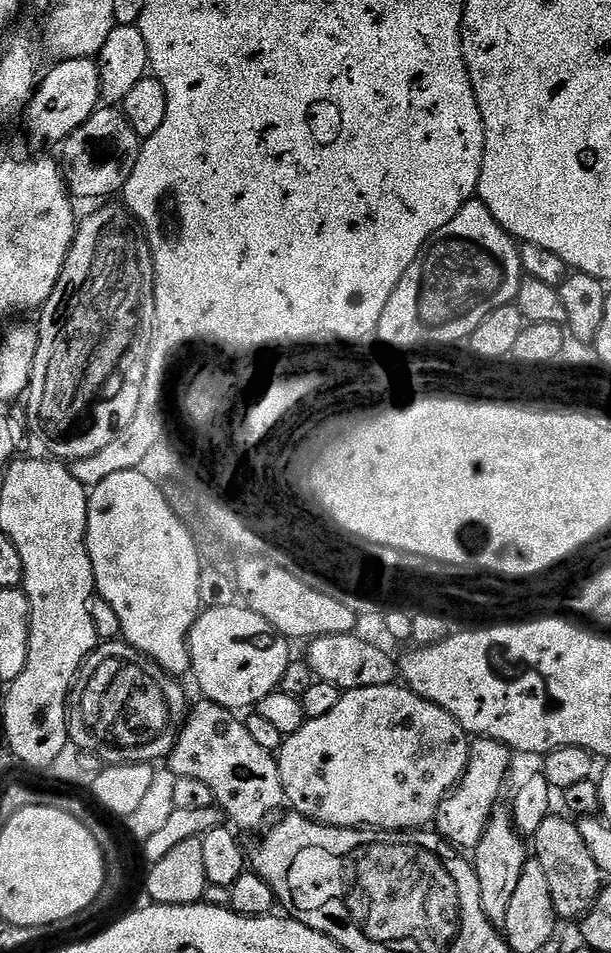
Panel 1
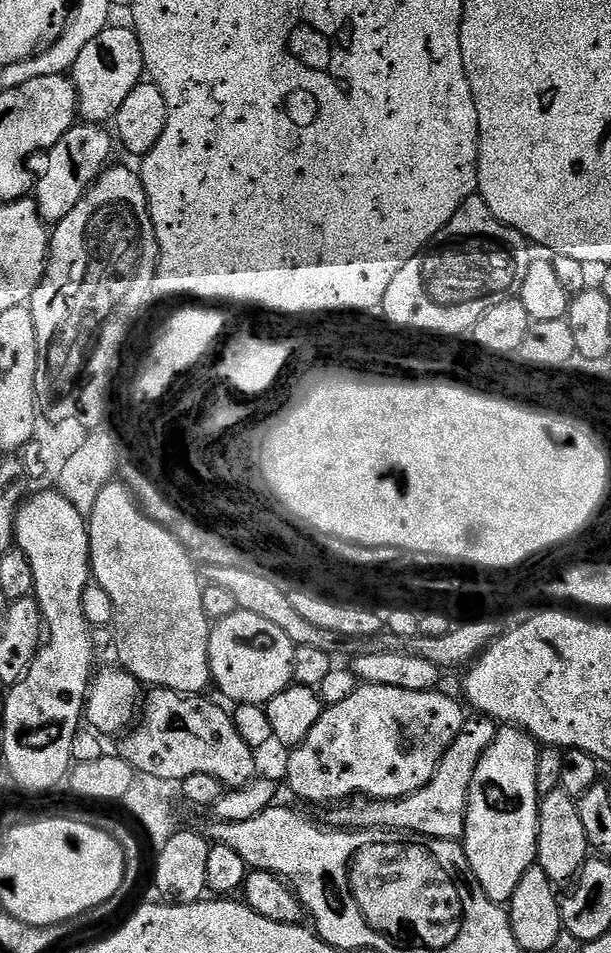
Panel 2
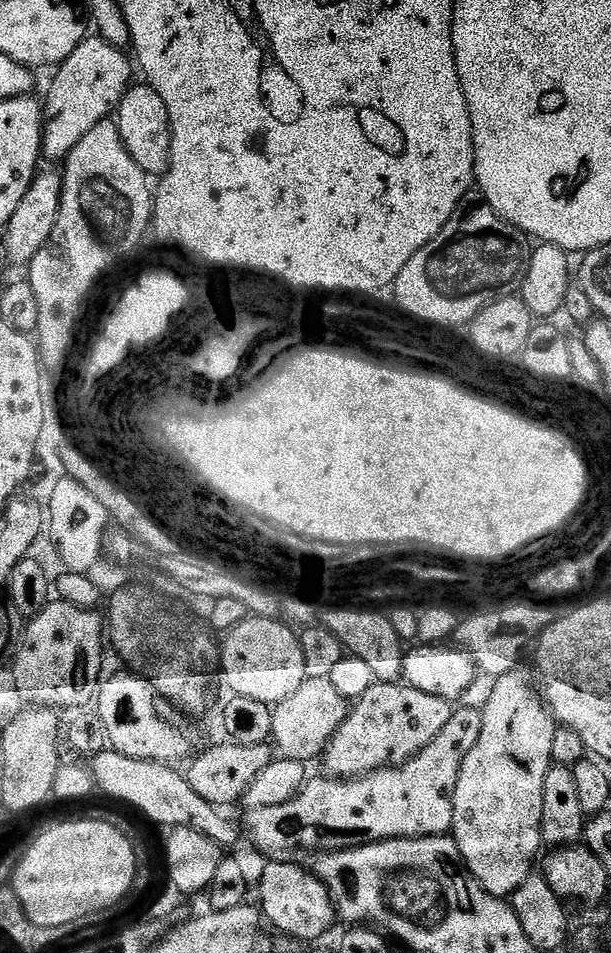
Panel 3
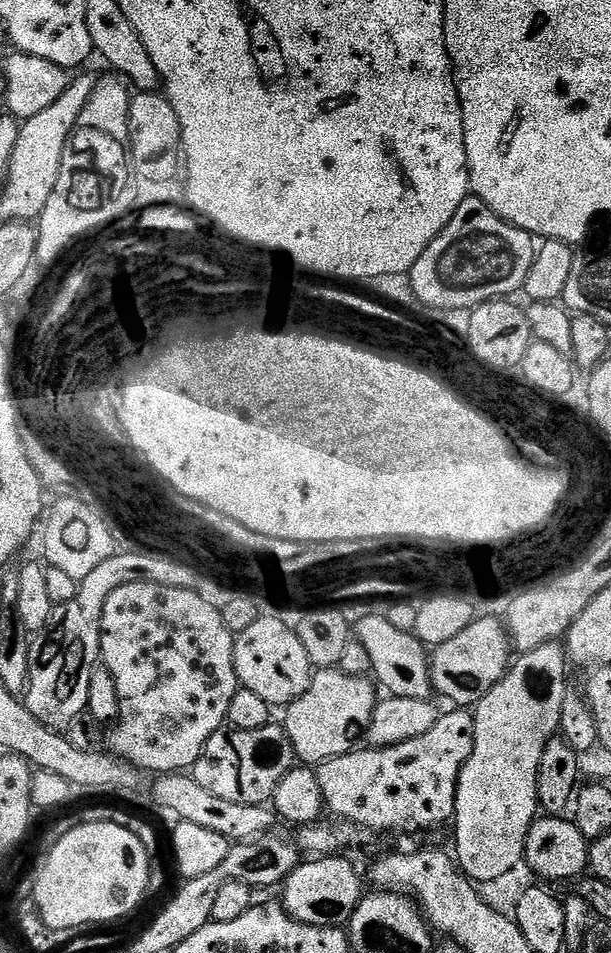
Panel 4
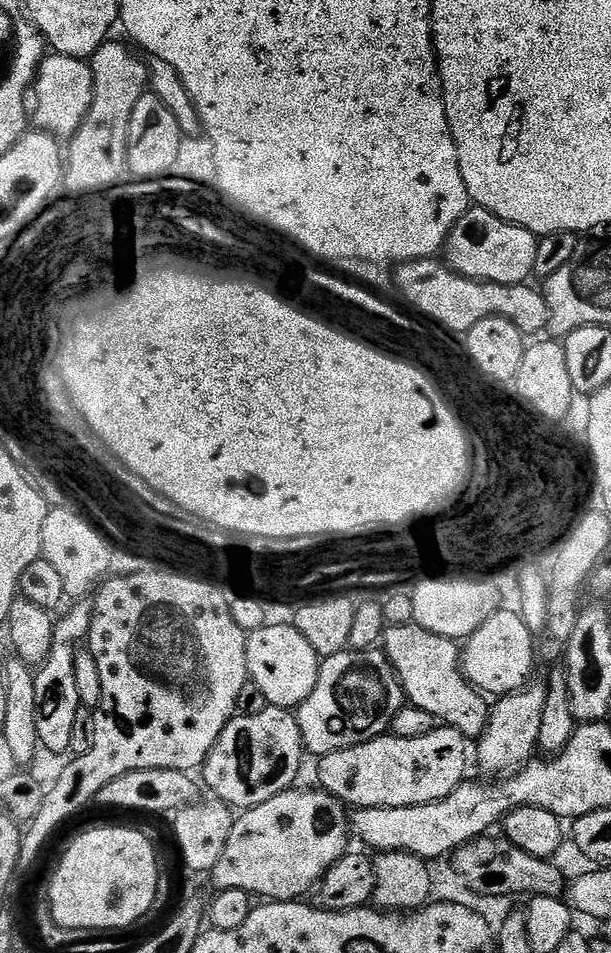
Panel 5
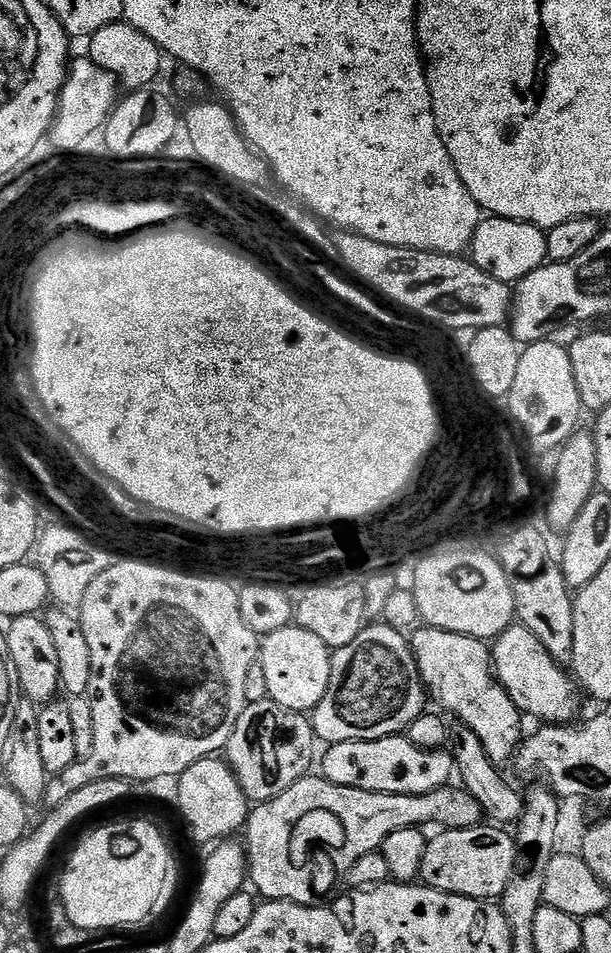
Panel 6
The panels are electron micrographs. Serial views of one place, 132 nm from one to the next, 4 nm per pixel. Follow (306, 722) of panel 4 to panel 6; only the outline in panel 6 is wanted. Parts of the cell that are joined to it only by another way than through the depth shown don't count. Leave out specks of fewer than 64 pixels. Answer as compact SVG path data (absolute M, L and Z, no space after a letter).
M372 623L360 631L350 646L332 652L330 686L326 686L322 702L310 713L317 741L325 745L381 740L407 733L408 727L425 711L426 689L412 657L409 637L389 624Z

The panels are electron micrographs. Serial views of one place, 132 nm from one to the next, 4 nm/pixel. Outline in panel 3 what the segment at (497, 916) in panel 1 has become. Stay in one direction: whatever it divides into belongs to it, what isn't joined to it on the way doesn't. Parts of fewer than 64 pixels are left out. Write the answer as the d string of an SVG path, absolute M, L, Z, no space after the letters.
M517 670L495 677L493 684L496 685L489 690L488 701L482 704L482 734L478 742L474 742L474 750L470 750L462 762L452 799L454 822L450 835L462 854L464 867L488 893L501 898L511 897L518 886L533 875L532 863L536 864L541 855L542 785L546 783L546 774L554 767L552 751L558 727L537 685L533 681L531 684L522 673Z

